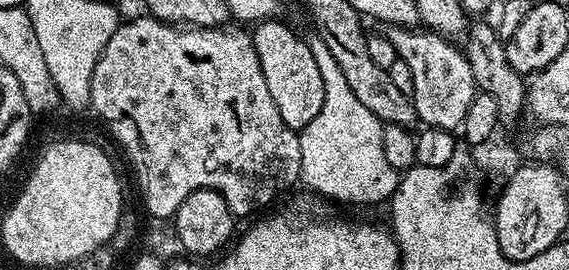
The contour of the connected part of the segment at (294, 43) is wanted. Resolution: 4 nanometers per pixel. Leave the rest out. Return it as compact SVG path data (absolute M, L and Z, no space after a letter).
M276 17L258 22L251 34L259 65L263 69L263 81L267 81L267 90L271 92L271 101L275 101L275 109L279 109L279 117L283 117L285 124L300 133L318 116L323 106L323 78L308 42L304 38L301 40L287 24L280 21Z

